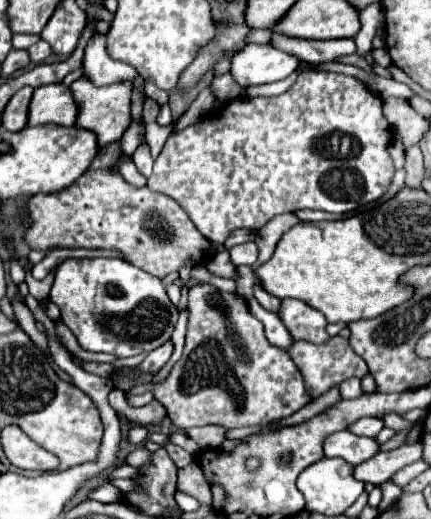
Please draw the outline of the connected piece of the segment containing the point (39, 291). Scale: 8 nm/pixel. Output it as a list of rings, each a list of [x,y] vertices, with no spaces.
[[[58,266],[54,267],[54,269],[52,269],[50,273],[41,281],[31,278],[31,275],[27,272],[25,281],[28,284],[29,294],[31,294],[38,301],[46,298],[49,295],[57,268]]]

